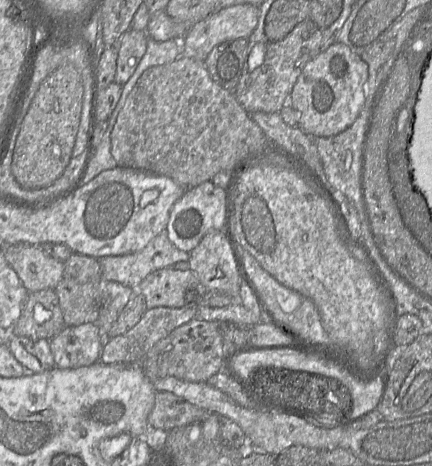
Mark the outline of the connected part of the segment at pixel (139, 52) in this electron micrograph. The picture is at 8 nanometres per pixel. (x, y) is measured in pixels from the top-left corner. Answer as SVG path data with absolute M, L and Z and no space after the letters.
M129 29L121 37L118 45L115 82L124 85L133 75L147 48L146 31Z

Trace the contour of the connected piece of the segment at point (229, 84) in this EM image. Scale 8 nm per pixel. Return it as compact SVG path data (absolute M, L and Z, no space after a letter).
M239 38L216 45L203 61L211 78L224 89L235 92L246 58L248 39Z

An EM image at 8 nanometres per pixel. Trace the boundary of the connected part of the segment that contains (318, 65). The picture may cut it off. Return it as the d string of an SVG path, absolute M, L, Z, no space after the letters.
M333 43L305 65L293 87L289 104L298 114L298 126L312 138L331 137L345 131L363 108L367 79L367 63L347 45Z

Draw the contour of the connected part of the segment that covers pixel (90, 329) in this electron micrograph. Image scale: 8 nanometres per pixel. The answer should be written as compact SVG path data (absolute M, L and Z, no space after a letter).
M95 323L67 326L50 340L55 366L71 369L99 361L104 336Z

